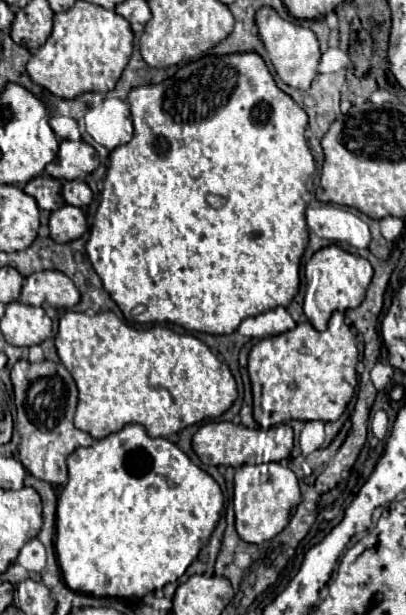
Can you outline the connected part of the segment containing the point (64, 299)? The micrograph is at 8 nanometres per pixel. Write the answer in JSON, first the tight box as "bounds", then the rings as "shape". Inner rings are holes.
{"bounds":[19,271,79,309],"shape":[[[39,271],[25,279],[19,301],[43,309],[71,309],[79,303],[79,291],[65,273]]]}

